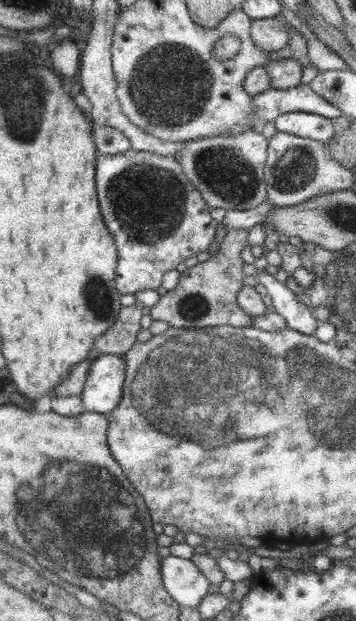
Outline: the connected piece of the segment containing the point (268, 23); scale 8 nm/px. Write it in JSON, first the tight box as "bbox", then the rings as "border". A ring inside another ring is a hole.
{"bbox":[249,17,290,53],"border":[[[268,17],[260,20],[251,20],[249,37],[264,53],[274,52],[287,46],[288,26],[290,23],[284,20],[277,20],[276,17]]]}

